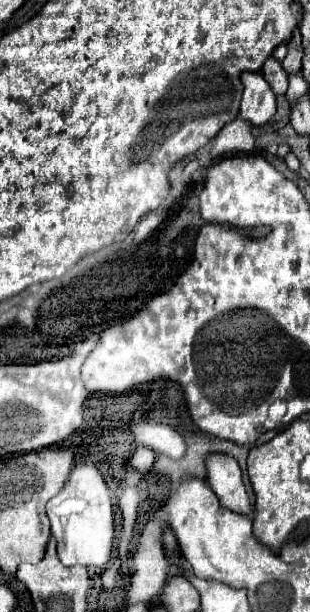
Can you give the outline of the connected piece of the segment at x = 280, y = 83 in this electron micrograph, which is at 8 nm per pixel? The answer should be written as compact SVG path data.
M269 57L269 61L265 61L263 75L269 81L271 89L275 91L275 95L285 95L287 85L289 85L289 75L281 67L281 61L277 61L275 57Z

